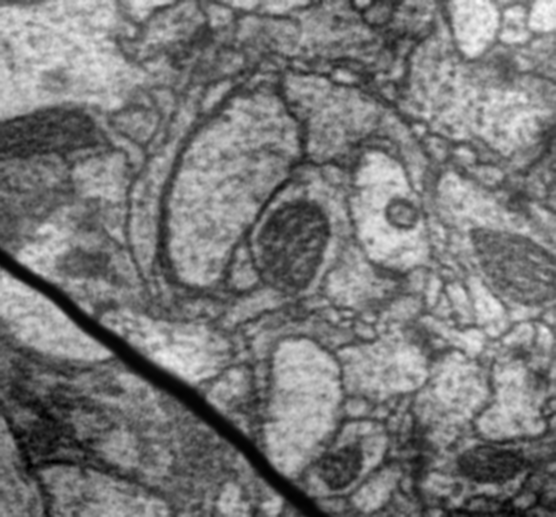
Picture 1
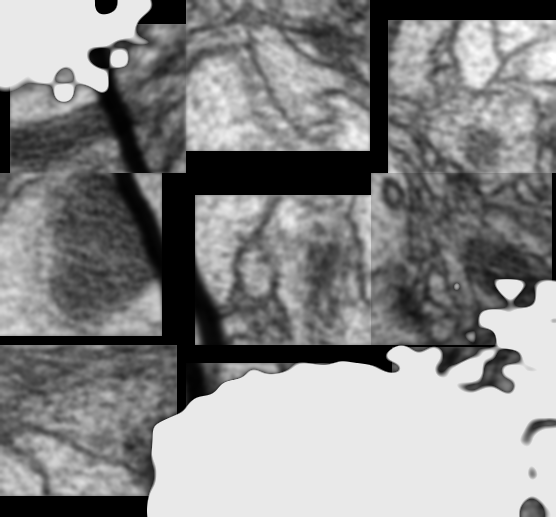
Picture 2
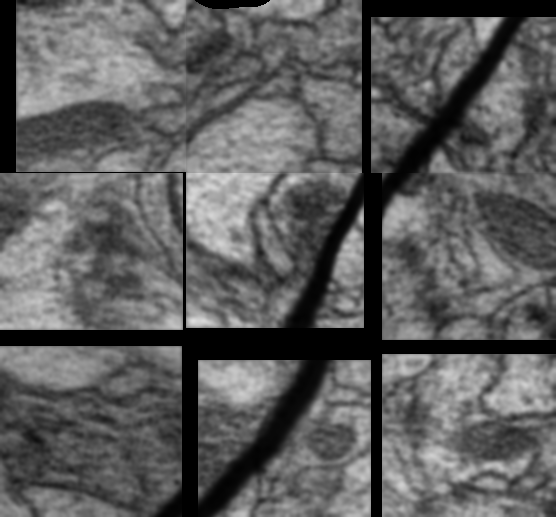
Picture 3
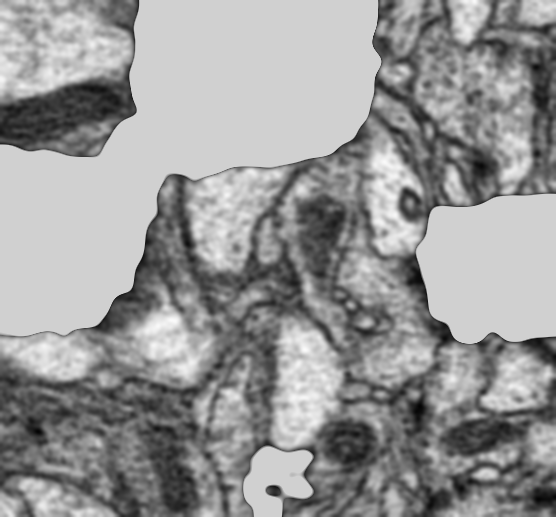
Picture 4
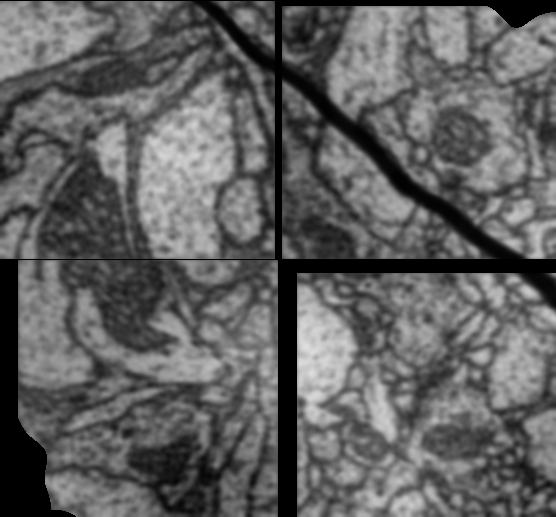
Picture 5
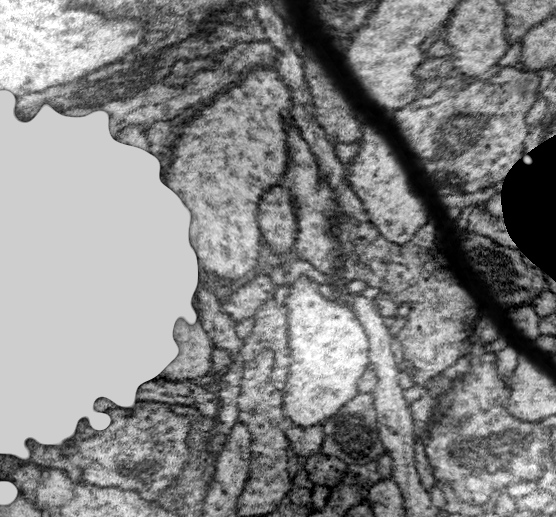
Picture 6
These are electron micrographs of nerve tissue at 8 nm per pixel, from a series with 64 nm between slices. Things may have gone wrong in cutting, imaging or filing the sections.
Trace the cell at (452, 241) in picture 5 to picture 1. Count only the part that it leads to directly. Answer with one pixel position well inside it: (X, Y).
(462, 307)

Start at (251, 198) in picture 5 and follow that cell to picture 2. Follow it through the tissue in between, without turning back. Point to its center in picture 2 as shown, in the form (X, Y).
(258, 278)

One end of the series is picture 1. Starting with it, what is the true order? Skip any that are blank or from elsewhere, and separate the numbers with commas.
1, 3, 4, 2, 6, 5

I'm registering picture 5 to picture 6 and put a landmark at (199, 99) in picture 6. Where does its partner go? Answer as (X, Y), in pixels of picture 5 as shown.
(163, 106)

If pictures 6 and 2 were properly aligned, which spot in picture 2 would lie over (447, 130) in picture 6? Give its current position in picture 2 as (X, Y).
(468, 141)

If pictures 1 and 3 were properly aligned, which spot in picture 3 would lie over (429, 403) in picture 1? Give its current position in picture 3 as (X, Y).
(433, 383)

